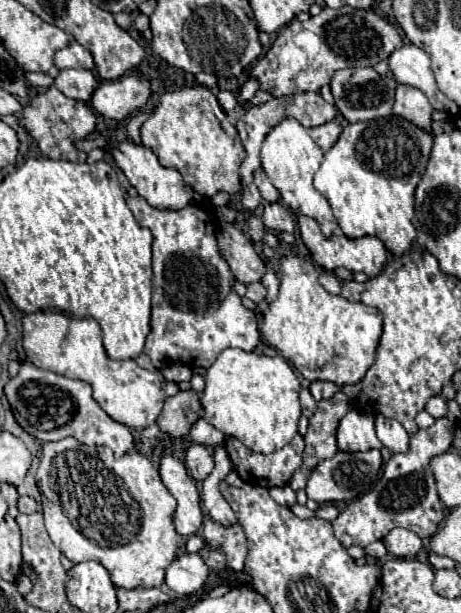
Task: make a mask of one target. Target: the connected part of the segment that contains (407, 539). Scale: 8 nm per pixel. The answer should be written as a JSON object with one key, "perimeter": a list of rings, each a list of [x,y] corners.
{"perimeter":[[[406,528],[390,530],[390,534],[382,542],[384,542],[388,554],[398,556],[398,558],[414,558],[422,550],[420,538]]]}

